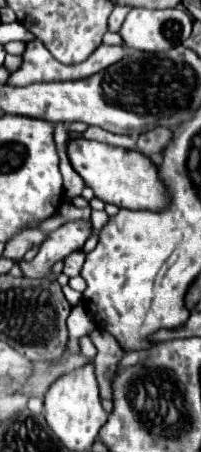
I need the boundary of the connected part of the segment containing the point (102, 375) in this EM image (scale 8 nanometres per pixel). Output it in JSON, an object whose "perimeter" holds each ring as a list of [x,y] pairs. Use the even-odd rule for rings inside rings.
{"perimeter":[[[94,329],[94,331],[90,333],[90,339],[92,339],[92,343],[94,343],[96,349],[98,349],[92,365],[94,365],[96,379],[98,379],[100,395],[110,401],[110,397],[112,397],[110,383],[112,383],[112,377],[114,377],[114,373],[116,373],[116,365],[118,365],[118,361],[122,359],[124,351],[122,351],[122,347],[118,345],[118,341],[114,339],[114,335],[110,335],[110,333],[106,333],[106,331]]]}

